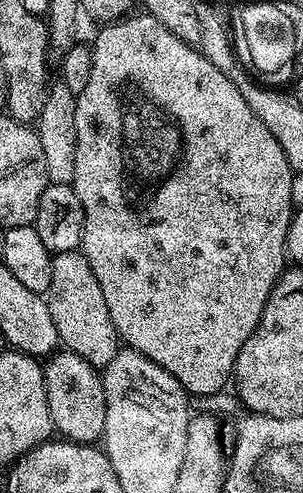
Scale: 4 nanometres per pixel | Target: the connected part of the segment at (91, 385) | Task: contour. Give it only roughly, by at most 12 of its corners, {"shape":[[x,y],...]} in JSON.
{"shape":[[66,348],[43,366],[51,425],[68,442],[104,437],[105,388]]}

